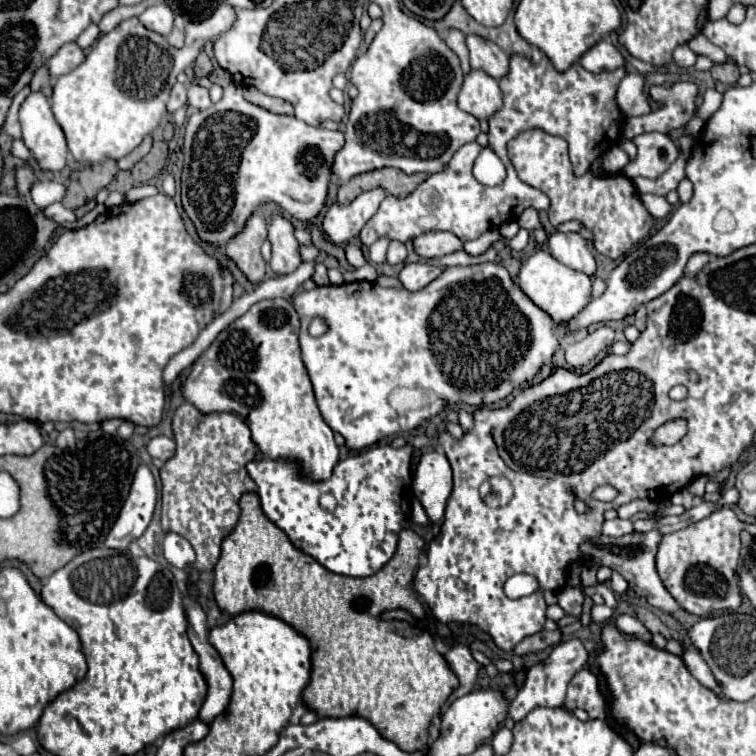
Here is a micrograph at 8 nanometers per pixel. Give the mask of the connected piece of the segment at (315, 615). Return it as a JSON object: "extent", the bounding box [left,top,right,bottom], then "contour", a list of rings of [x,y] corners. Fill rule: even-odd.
{"extent":[214,492,458,752],"contour":[[[248,492],[240,498],[240,508],[242,508],[242,514],[240,514],[240,520],[234,528],[234,532],[230,536],[224,538],[222,542],[222,554],[220,554],[220,560],[218,564],[214,566],[214,598],[218,602],[218,606],[226,612],[230,612],[232,616],[240,614],[240,612],[246,612],[246,610],[260,610],[260,612],[266,612],[266,614],[272,614],[280,620],[284,620],[286,624],[290,624],[292,628],[296,628],[302,636],[306,636],[310,640],[310,646],[312,646],[312,678],[310,678],[310,684],[306,686],[304,694],[302,694],[302,700],[308,708],[316,710],[316,714],[320,718],[344,718],[344,716],[362,716],[366,720],[370,720],[376,730],[392,740],[394,744],[398,744],[402,750],[406,752],[416,752],[416,750],[422,750],[426,744],[428,744],[428,726],[430,726],[430,720],[434,714],[440,712],[440,708],[444,706],[444,702],[448,700],[448,696],[452,694],[454,688],[458,688],[458,678],[456,674],[452,672],[452,668],[448,666],[448,662],[444,660],[444,656],[436,650],[434,643],[434,637],[427,631],[420,631],[414,633],[412,636],[405,636],[398,634],[396,630],[398,628],[406,628],[404,620],[398,620],[396,614],[400,612],[402,616],[412,616],[414,620],[422,620],[424,618],[424,606],[418,602],[414,590],[412,590],[412,578],[414,578],[414,572],[416,572],[416,566],[418,566],[418,556],[422,554],[424,550],[424,540],[414,532],[414,530],[402,530],[400,532],[400,542],[398,542],[398,550],[396,554],[392,556],[392,560],[382,568],[378,570],[376,574],[368,576],[368,578],[352,578],[352,576],[340,576],[340,574],[334,574],[330,570],[326,570],[322,564],[318,564],[312,556],[308,556],[306,552],[298,550],[290,540],[288,536],[274,524],[266,518],[266,514],[262,512],[262,506],[260,506],[260,498],[256,492]]]}

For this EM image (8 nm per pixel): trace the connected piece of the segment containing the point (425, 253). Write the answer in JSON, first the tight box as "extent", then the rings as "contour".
{"extent":[414,232,462,258],"contour":[[[426,232],[414,240],[414,250],[422,258],[442,258],[462,250],[462,240],[452,232]]]}

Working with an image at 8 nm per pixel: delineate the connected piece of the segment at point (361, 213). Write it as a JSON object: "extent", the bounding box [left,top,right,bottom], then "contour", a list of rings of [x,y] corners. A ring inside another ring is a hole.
{"extent":[324,188,386,244],"contour":[[[374,188],[370,192],[358,194],[348,206],[340,206],[338,202],[330,204],[324,216],[324,234],[332,244],[350,244],[356,240],[364,222],[378,212],[380,202],[386,198],[384,188]]]}

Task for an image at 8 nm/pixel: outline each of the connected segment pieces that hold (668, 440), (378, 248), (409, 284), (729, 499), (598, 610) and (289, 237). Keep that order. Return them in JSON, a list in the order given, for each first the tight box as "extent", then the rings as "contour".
[{"extent":[654,420,686,444],"contour":[[[674,420],[674,422],[666,422],[664,426],[660,426],[654,434],[654,444],[674,444],[678,442],[682,436],[686,434],[686,422],[684,420]]]},{"extent":[368,238,390,264],"contour":[[[378,238],[378,240],[370,246],[368,258],[370,258],[372,264],[382,264],[382,262],[386,260],[386,248],[388,248],[388,242],[390,242],[390,240],[386,240],[386,238]]]},{"extent":[398,262,442,292],"contour":[[[414,262],[414,264],[406,264],[398,278],[406,290],[416,292],[416,290],[422,290],[424,286],[428,286],[440,274],[442,274],[442,268],[438,268],[438,266],[432,266],[428,262]]]},{"extent":[714,487,739,507],"contour":[[[731,487],[731,488],[725,488],[721,492],[720,499],[718,499],[716,502],[714,502],[716,507],[722,507],[725,505],[734,505],[738,502],[739,500],[739,492],[736,489],[736,487]]]},{"extent":[592,606,614,622],"contour":[[[594,606],[592,608],[592,620],[594,622],[604,622],[604,620],[608,620],[608,618],[612,618],[614,616],[614,608],[608,608],[608,606]]]},{"extent":[268,214,300,274],"contour":[[[272,214],[268,224],[268,240],[272,244],[272,260],[270,268],[276,274],[290,274],[298,268],[300,254],[298,254],[298,240],[292,234],[292,222],[282,214]]]}]

